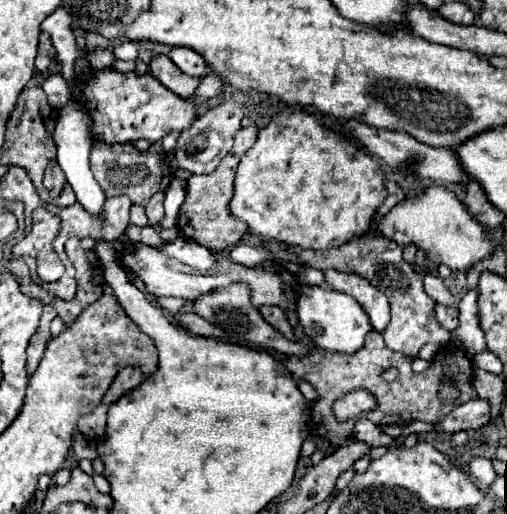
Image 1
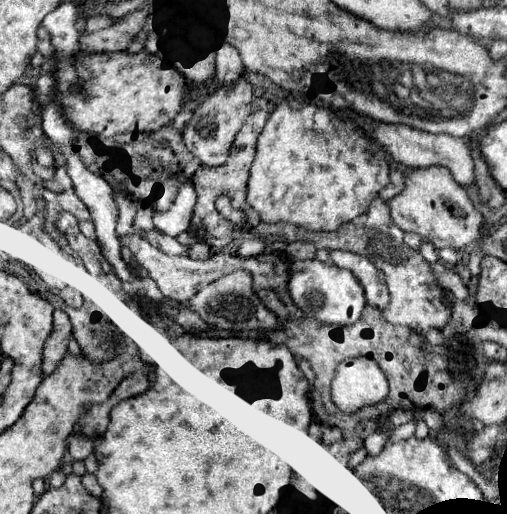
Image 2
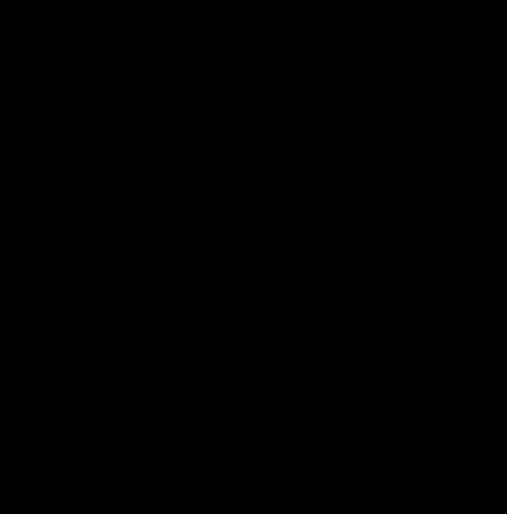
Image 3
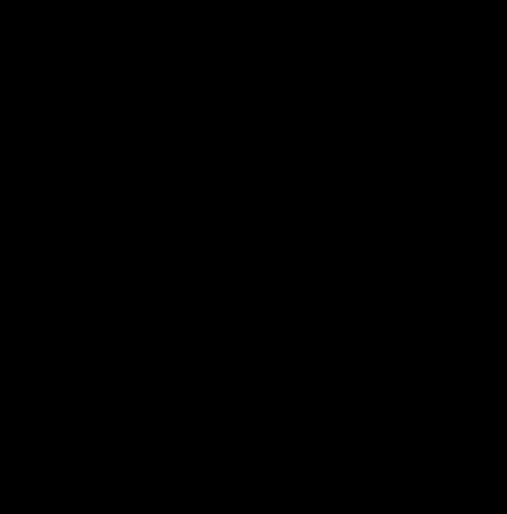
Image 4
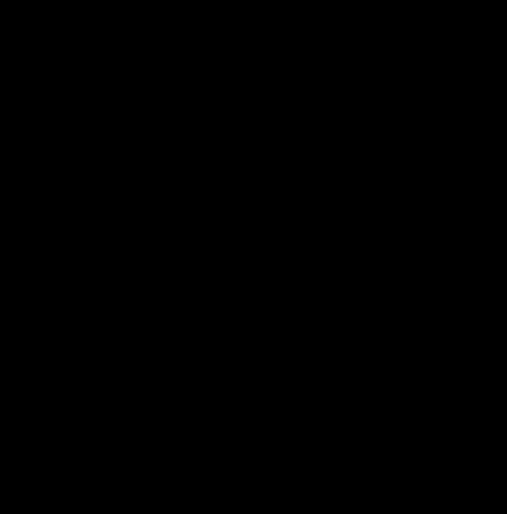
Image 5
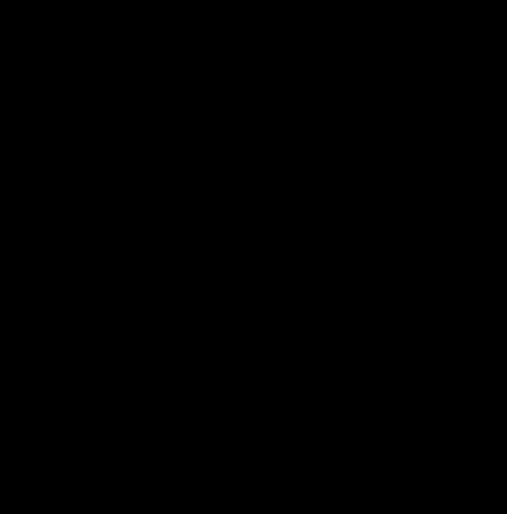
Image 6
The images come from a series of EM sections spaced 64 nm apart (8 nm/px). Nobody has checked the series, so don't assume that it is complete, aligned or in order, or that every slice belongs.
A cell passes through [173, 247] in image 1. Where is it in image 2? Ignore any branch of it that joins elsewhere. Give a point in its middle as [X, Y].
[201, 252]

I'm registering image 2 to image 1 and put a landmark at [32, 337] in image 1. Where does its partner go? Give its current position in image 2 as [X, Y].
[49, 341]

